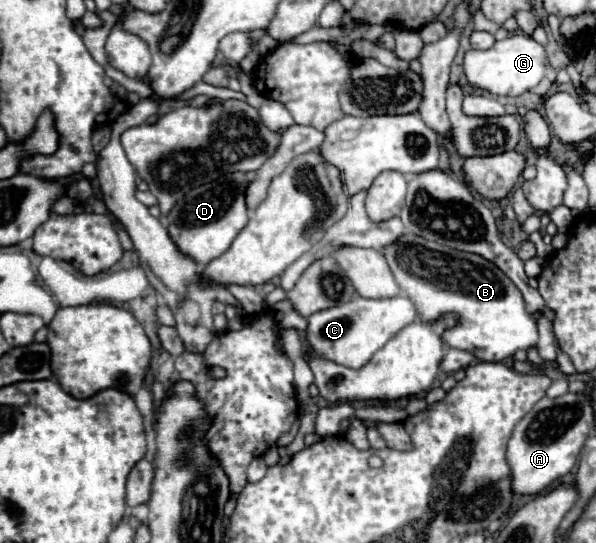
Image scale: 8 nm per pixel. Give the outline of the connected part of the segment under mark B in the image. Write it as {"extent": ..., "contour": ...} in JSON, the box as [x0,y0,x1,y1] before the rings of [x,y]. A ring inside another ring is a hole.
{"extent":[384,234,540,362],"contour":[[[404,234],[396,244],[384,248],[386,260],[400,290],[416,304],[424,322],[436,320],[442,312],[458,312],[462,324],[446,330],[444,342],[450,348],[470,350],[484,362],[502,362],[518,350],[530,350],[538,344],[540,314],[530,314],[520,290],[482,256],[444,248],[416,234]]]}

